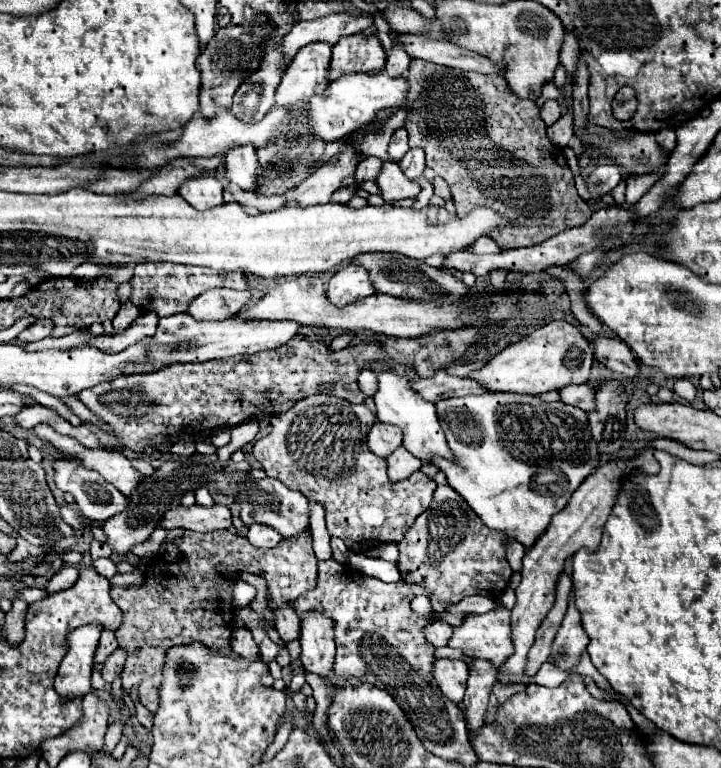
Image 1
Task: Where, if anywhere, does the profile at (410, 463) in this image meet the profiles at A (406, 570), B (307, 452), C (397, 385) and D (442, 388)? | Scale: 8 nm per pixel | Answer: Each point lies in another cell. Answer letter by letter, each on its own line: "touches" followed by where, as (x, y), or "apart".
A: apart
B: touches (399, 480)
C: touches (411, 454)
D: apart

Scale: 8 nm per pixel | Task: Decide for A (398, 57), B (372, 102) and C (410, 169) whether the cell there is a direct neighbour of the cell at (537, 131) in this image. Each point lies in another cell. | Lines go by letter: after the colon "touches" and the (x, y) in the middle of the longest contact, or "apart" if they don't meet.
A: touches (408, 68)
B: touches (407, 90)
C: touches (423, 151)

